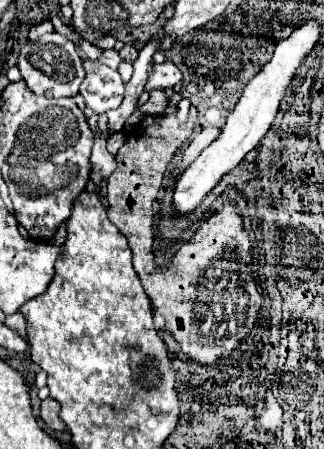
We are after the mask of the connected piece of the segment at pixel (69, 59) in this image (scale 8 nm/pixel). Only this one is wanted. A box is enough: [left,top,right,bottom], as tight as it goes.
[18,32,84,98]

